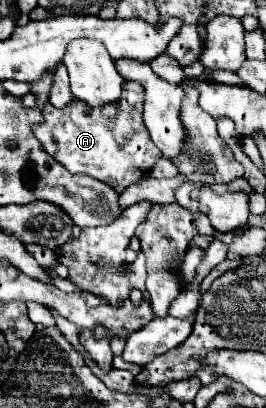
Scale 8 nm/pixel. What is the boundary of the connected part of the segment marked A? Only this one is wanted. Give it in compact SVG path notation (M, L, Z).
M125 81L117 109L103 109L103 125L101 107L87 107L87 103L79 103L77 99L63 109L47 103L41 113L43 123L33 131L43 149L71 173L95 177L111 185L119 194L127 185L147 175L161 157L159 149L147 135L147 127L143 127L143 87L139 83Z

